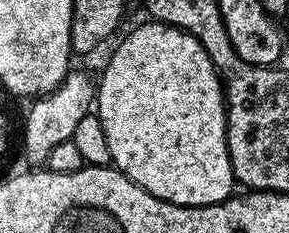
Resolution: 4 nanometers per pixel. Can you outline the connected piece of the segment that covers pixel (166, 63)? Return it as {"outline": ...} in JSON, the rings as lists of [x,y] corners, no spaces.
{"outline":[[[146,20],[115,48],[102,70],[102,79],[96,82],[96,113],[104,124],[104,136],[108,136],[111,163],[160,201],[207,206],[235,193],[236,179],[226,143],[224,82],[208,52],[180,28]]]}

